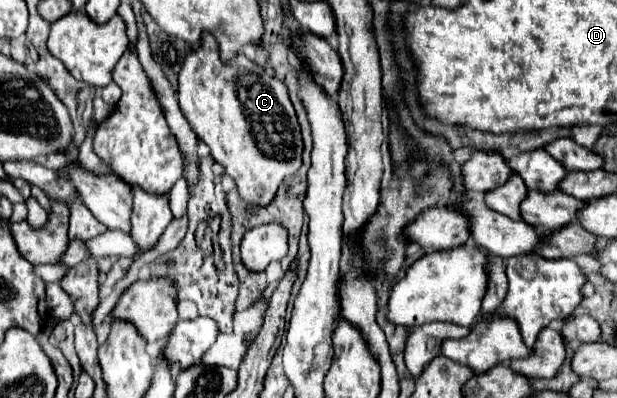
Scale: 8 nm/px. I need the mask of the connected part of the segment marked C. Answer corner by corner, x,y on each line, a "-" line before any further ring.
204,34
200,48
188,54
188,58
184,60
178,74
178,100
196,136
210,146
212,158
224,166
228,176
236,180
238,192
244,202
254,206
268,206
268,202
272,202
272,198
276,196
282,180
298,172
298,168
302,166
304,144
286,86
280,80
266,76
262,66
250,62
244,54
240,54
230,66
224,66
220,62
220,48
216,46
212,34

